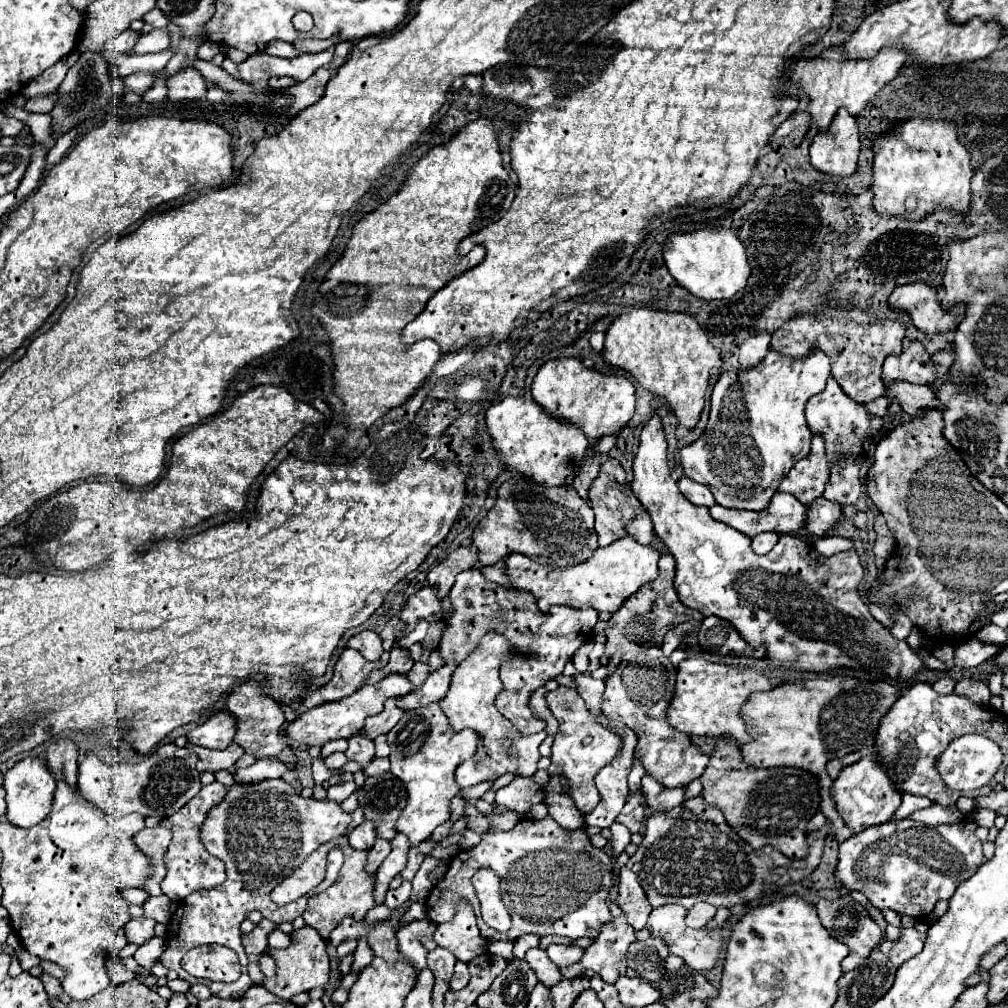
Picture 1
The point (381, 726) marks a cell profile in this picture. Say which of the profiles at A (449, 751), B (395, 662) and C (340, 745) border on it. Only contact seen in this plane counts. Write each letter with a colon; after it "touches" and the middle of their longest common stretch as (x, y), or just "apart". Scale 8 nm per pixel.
A: touches (396, 723)
B: apart
C: apart

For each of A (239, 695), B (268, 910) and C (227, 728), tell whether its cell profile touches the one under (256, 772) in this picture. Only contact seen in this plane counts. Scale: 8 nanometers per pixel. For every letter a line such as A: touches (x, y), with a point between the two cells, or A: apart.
A: touches (276, 759)
B: touches (258, 781)
C: apart

